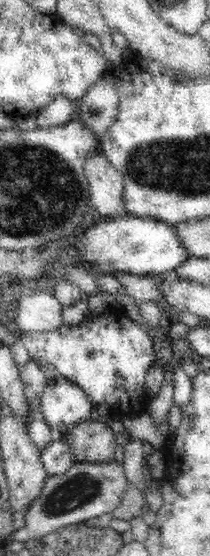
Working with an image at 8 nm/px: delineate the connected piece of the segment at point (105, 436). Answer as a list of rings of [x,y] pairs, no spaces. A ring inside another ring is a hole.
[[[86,420],[75,425],[63,437],[75,449],[76,462],[107,464],[120,458],[118,445],[110,424],[104,420]]]

